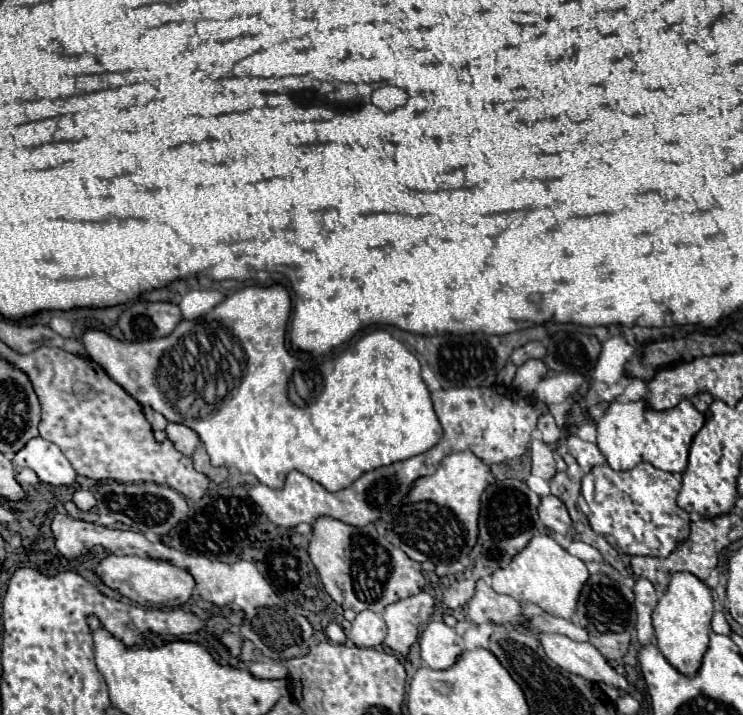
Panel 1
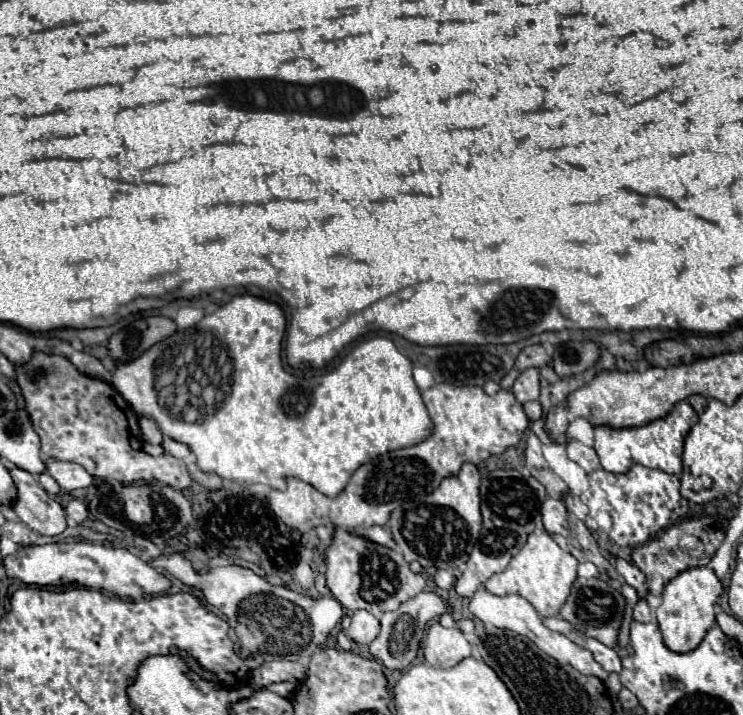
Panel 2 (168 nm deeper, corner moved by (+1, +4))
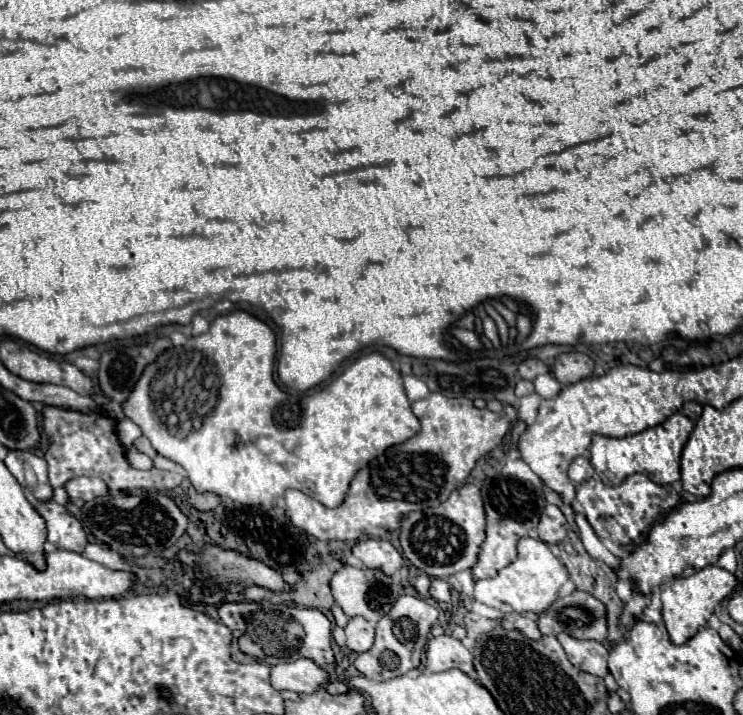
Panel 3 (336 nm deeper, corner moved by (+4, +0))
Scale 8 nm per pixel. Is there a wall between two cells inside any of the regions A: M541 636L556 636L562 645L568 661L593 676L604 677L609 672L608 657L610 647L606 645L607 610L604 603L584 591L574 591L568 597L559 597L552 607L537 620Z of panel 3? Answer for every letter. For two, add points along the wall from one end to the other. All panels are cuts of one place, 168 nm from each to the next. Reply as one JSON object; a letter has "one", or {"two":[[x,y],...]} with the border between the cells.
{"A":{"two":[[556,636],[560,632],[566,632],[576,638],[592,639],[605,643]]}}

